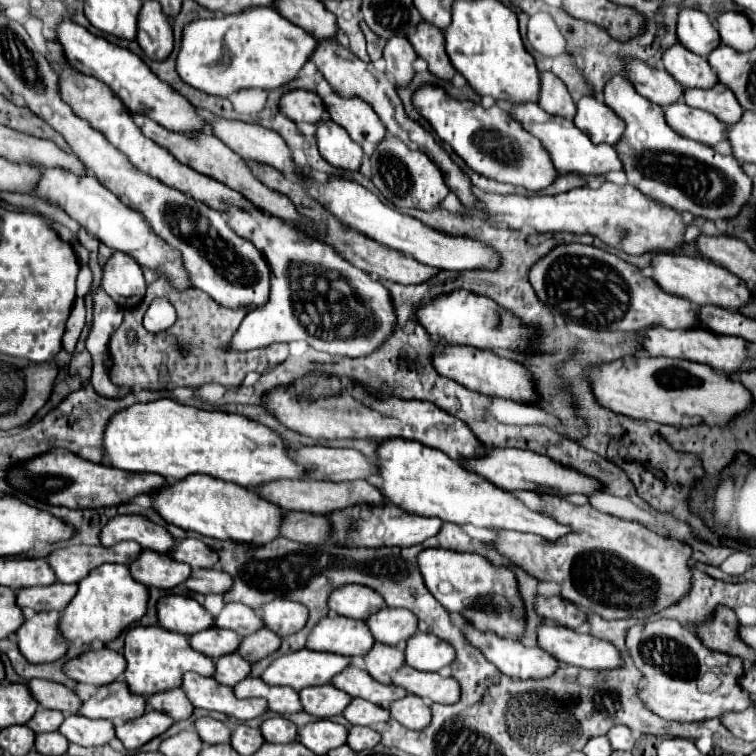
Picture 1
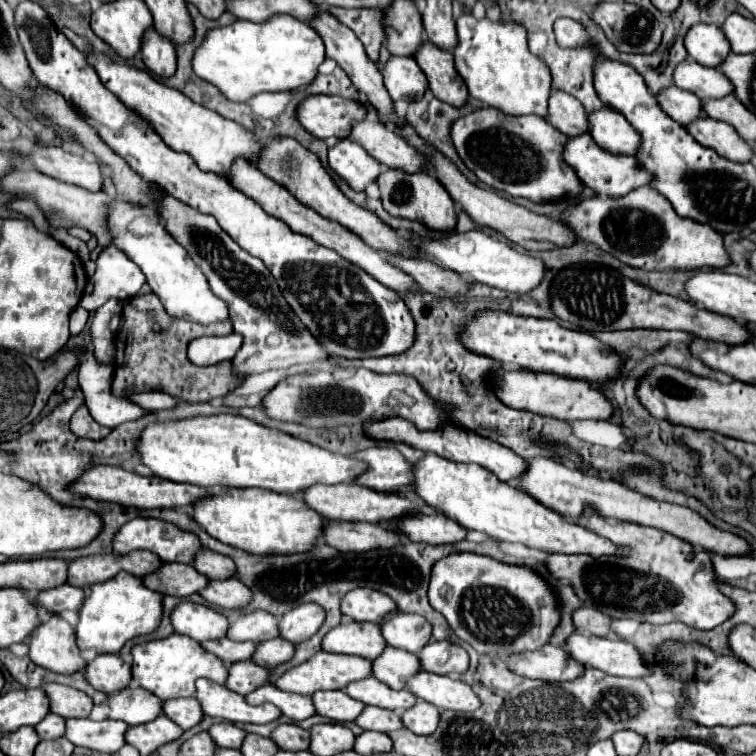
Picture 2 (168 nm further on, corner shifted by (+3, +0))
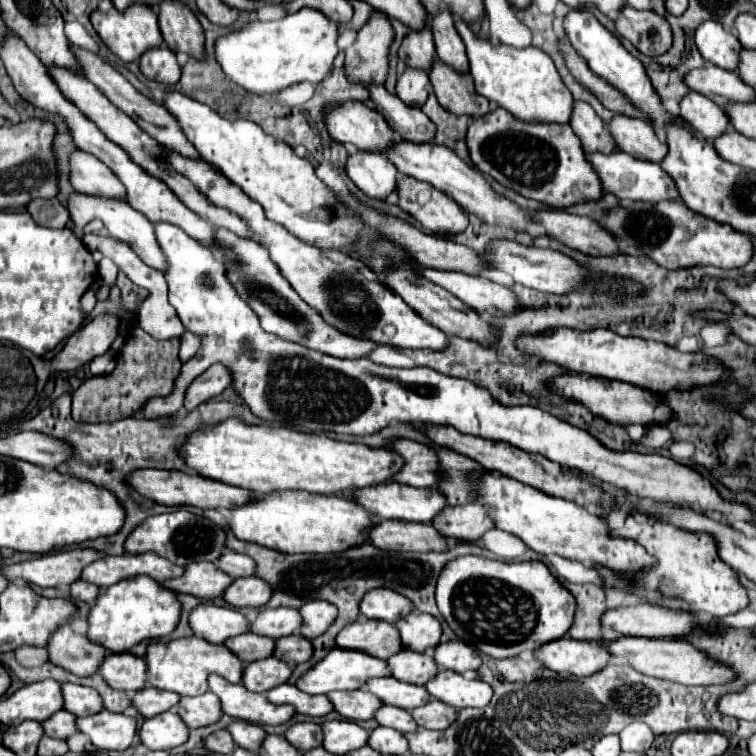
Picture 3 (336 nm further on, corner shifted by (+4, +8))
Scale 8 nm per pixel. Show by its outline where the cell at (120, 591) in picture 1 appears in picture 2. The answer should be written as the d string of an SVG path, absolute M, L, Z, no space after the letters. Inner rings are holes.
M122 571L116 577L112 577L110 581L90 587L90 595L86 597L86 601L80 609L80 623L76 629L78 647L80 649L94 649L98 653L118 653L126 641L130 641L134 637L150 635L152 631L156 631L160 621L162 621L162 595L156 591L148 591L148 587L144 587L140 577L134 577L134 575Z

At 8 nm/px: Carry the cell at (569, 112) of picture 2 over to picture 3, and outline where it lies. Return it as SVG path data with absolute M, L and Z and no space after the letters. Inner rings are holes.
M573 101L573 113L569 119L573 133L581 139L585 151L613 151L615 141L611 139L603 119L585 101Z

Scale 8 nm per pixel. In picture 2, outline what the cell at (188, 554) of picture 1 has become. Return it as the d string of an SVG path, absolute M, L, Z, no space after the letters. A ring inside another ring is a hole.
M202 549L198 551L194 563L192 563L202 575L208 575L210 579L228 579L236 575L234 569L234 561L226 555L214 553L210 549Z

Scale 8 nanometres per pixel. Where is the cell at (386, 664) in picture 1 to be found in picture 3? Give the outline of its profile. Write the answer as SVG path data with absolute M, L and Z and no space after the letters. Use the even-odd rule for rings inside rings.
M403 649L391 655L387 659L387 667L395 679L413 685L427 683L427 679L431 679L431 675L437 671L431 653L417 653L411 649Z

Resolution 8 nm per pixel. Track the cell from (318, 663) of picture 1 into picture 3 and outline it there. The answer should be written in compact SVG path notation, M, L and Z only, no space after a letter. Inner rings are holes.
M331 649L325 659L321 659L317 665L313 665L307 673L303 673L295 687L309 693L309 695L319 695L319 693L329 693L329 691L335 691L335 689L341 689L341 691L347 691L347 689L359 689L367 679L371 677L385 677L389 675L387 671L387 663L383 659L377 659L377 657L371 657L367 653L361 653L361 651L347 651L347 649Z

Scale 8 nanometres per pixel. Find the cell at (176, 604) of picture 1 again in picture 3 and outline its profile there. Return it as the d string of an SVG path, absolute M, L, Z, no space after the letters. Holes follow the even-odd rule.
M199 603L189 613L189 627L197 637L211 643L223 643L223 639L247 631L247 619L233 607Z

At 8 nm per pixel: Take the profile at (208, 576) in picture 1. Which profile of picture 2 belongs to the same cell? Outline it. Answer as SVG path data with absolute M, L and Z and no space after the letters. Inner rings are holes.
M236 577L224 581L210 581L210 585L204 591L200 591L200 595L208 603L214 603L224 609L242 609L252 601L252 593Z

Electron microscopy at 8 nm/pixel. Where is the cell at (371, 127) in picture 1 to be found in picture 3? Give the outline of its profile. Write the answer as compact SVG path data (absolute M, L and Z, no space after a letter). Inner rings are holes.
M401 139L397 143L391 143L383 151L383 155L397 167L399 173L415 177L419 181L427 181L435 189L445 191L449 197L453 197L463 207L463 211L479 215L479 219L483 219L489 225L495 225L497 217L507 217L507 219L511 219L515 223L517 229L523 231L527 227L527 223L531 221L531 217L525 211L517 209L515 203L511 203L509 199L505 199L501 195L497 195L477 169L473 169L467 163L463 163L451 149L447 149L443 145L435 145L435 143L411 143L411 141Z

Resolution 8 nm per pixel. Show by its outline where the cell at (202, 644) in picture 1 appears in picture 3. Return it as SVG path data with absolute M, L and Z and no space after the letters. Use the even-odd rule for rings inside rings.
M241 633L241 635L229 637L225 641L225 645L245 663L265 659L275 649L275 643L271 637L263 637L263 635L255 635L255 633Z

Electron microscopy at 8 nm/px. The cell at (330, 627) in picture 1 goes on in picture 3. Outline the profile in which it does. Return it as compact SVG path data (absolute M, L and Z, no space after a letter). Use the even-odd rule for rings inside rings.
M357 619L343 627L337 635L337 647L341 649L355 649L379 659L387 659L395 651L403 649L399 643L399 633L387 621L373 621L373 619Z

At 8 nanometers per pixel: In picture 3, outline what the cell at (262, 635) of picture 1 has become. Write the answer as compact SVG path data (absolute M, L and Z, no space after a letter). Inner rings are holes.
M293 633L287 637L275 639L275 651L273 657L281 659L287 665L297 665L303 661L309 661L313 655L313 645L309 639L303 639L303 635Z

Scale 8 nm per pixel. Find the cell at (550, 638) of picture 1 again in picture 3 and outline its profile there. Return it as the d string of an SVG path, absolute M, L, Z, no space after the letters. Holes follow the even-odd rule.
M621 637L617 641L605 643L605 649L613 657L625 659L635 671L659 679L671 679L683 685L711 685L727 683L733 679L733 671L701 653L693 645L675 639L651 639L651 637Z

